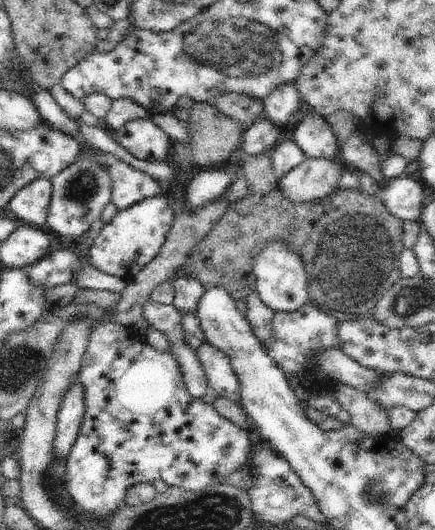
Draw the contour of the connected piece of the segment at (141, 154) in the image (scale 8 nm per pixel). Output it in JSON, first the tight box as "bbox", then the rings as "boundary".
{"bbox":[113,118,170,162],"boundary":[[[137,118],[127,122],[113,134],[113,139],[137,159],[148,162],[168,161],[170,137],[152,119]]]}

